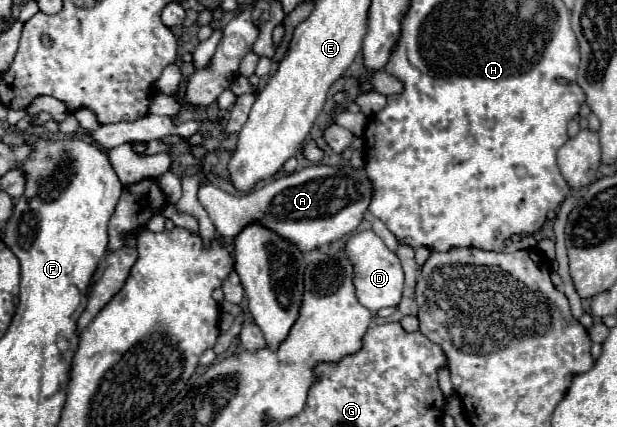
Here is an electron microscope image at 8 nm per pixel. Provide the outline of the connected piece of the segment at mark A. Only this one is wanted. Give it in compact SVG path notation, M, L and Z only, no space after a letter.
M313 163L295 173L281 175L265 187L255 189L243 197L229 195L211 183L201 183L199 199L209 213L215 229L227 241L233 241L233 237L251 221L259 221L295 243L305 253L329 245L357 229L371 201L371 183L363 167L329 167Z

